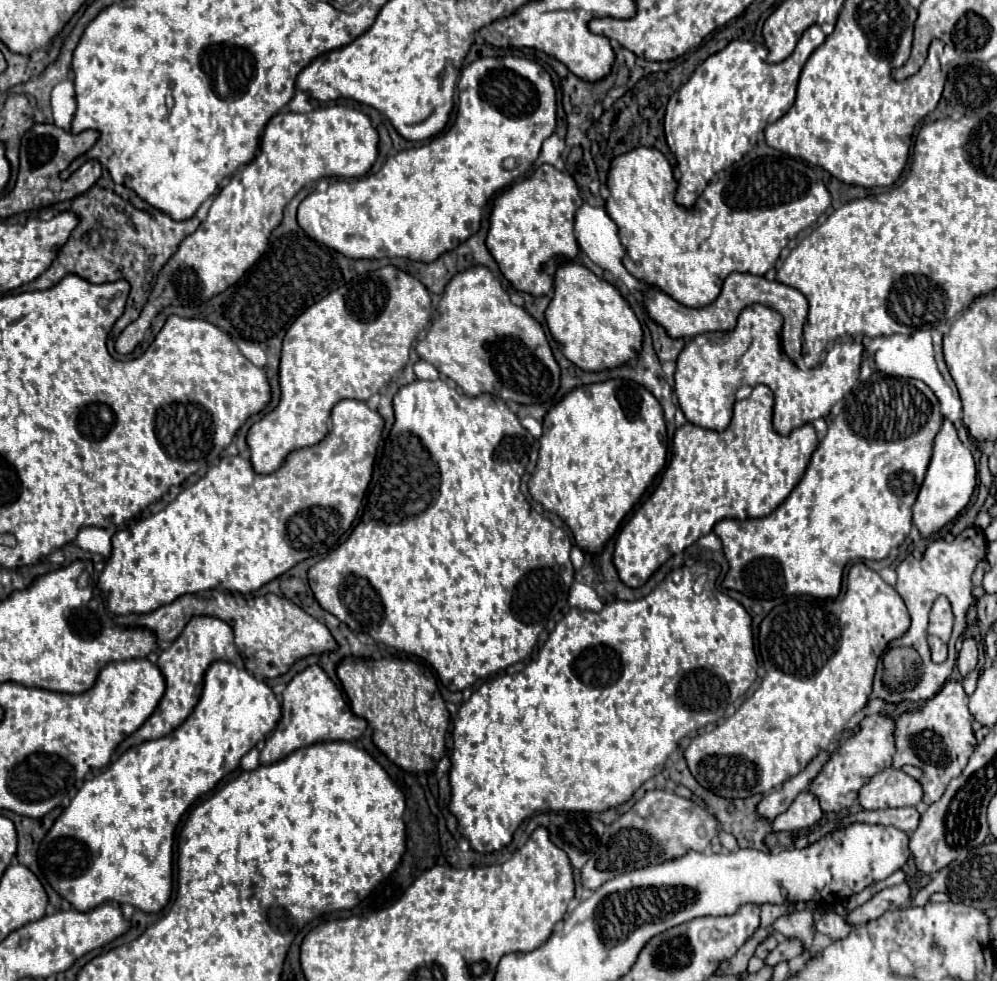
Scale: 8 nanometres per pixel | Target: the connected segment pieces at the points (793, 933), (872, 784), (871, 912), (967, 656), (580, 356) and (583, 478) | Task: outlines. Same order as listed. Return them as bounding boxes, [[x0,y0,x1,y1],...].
[[773,909,815,957],[859,769,923,809],[847,883,911,925],[957,653,977,679],[545,263,643,371],[529,379,667,553]]

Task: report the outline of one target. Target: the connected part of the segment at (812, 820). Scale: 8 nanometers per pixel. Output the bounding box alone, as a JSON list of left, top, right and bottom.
[773,791,823,833]

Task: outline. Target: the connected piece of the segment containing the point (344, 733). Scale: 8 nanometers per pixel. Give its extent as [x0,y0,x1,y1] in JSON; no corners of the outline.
[261,665,367,765]

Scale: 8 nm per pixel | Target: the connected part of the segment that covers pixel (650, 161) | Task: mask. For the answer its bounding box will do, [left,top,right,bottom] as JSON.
[607,147,831,307]

